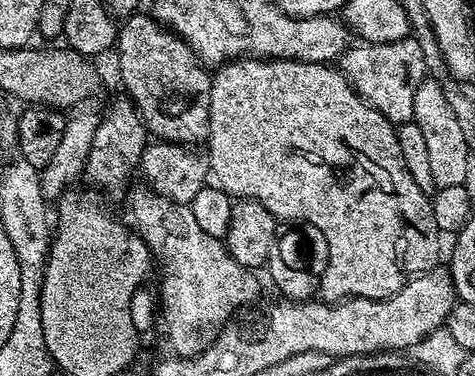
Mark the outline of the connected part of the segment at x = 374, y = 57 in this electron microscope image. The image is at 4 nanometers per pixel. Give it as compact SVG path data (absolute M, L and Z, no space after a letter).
M413 37L395 40L391 44L350 45L341 54L339 69L357 95L388 122L400 124L413 121L415 92L427 78L423 50Z

